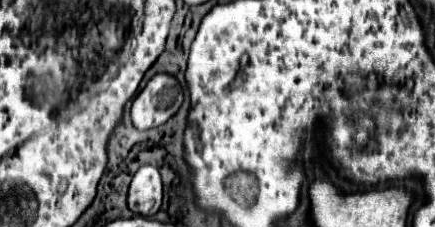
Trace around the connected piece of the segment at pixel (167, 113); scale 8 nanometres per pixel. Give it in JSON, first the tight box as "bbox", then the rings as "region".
{"bbox":[131,74,183,132],"region":[[[155,74],[131,104],[131,122],[139,132],[165,124],[181,106],[183,92],[169,74]]]}

